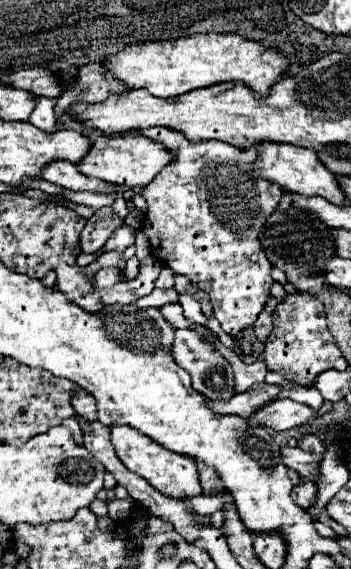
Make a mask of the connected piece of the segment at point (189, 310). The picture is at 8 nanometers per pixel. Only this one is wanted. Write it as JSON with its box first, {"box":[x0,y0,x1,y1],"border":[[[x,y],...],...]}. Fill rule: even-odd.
{"box":[180,293,208,327],"border":[[[182,293],[182,295],[180,295],[180,305],[182,305],[184,315],[186,315],[188,321],[192,321],[192,323],[196,323],[196,325],[202,325],[202,327],[207,327],[208,319],[204,317],[204,313],[202,313],[202,309],[200,309],[200,303],[198,303],[192,295]]]}

